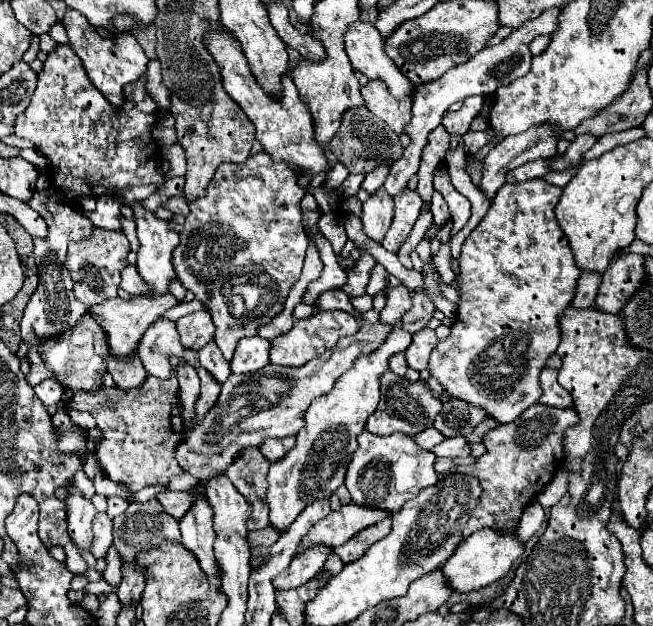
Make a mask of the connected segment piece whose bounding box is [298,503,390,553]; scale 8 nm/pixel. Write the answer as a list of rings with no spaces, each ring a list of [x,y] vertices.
[[[356,503],[342,505],[340,511],[330,511],[328,517],[318,521],[310,529],[310,533],[302,539],[298,553],[316,543],[338,547],[346,543],[350,537],[354,537],[358,531],[364,531],[366,527],[380,523],[382,519],[388,519],[388,517],[390,515],[386,515],[386,511],[378,511],[376,507],[358,507]]]

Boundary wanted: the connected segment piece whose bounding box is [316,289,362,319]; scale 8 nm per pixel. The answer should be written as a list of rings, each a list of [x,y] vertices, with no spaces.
[[[340,289],[320,293],[318,299],[316,299],[316,307],[318,307],[318,309],[340,309],[340,311],[346,311],[346,313],[362,319],[362,313],[352,307],[350,295],[346,295],[346,293],[340,291]]]

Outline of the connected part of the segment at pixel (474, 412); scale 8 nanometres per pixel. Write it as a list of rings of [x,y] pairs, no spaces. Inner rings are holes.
[[[448,399],[444,403],[444,409],[434,419],[434,429],[438,429],[444,437],[466,437],[486,417],[488,415],[482,411],[482,407],[472,407],[472,403],[464,403],[460,399]]]

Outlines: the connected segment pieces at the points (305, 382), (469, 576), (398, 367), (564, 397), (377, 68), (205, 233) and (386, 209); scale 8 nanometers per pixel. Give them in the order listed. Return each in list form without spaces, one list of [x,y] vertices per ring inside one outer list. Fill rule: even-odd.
[[[378,321],[378,323],[362,323],[356,335],[342,337],[336,347],[326,351],[324,355],[312,359],[302,367],[282,367],[282,365],[266,365],[262,371],[254,371],[254,375],[230,375],[222,385],[222,393],[206,415],[200,427],[186,433],[184,441],[178,445],[176,459],[190,475],[200,481],[208,481],[212,475],[220,475],[232,463],[232,459],[244,447],[260,447],[268,437],[288,437],[296,435],[304,427],[304,411],[310,407],[312,399],[320,395],[328,395],[334,383],[344,375],[358,355],[374,353],[390,335],[394,327]]]
[[[482,529],[470,537],[466,537],[456,547],[454,555],[444,563],[442,571],[454,591],[466,593],[466,591],[474,591],[474,589],[480,589],[488,583],[502,579],[522,553],[524,553],[524,543],[518,539],[516,529],[510,531],[510,535],[498,535],[498,531]]]
[[[398,353],[398,355],[392,355],[390,357],[390,371],[394,371],[396,375],[404,375],[406,373],[406,357],[404,353]]]
[[[544,367],[542,373],[540,373],[540,387],[542,387],[542,397],[540,397],[540,403],[542,405],[552,405],[552,407],[570,407],[574,401],[572,401],[572,395],[556,381],[558,377],[558,371],[556,369],[550,369],[550,367]]]
[[[356,21],[350,25],[346,33],[346,55],[354,67],[370,81],[382,79],[386,87],[390,87],[390,95],[394,99],[406,99],[406,95],[414,95],[416,87],[402,75],[402,71],[394,65],[394,61],[384,53],[382,35],[370,23]]]
[[[262,151],[250,155],[246,163],[220,165],[208,185],[208,195],[188,203],[190,213],[186,217],[184,231],[180,233],[180,243],[174,249],[172,263],[180,283],[190,289],[196,299],[206,303],[216,325],[214,343],[220,347],[222,355],[226,355],[226,361],[232,359],[234,347],[242,337],[256,335],[258,325],[266,325],[282,311],[290,287],[302,273],[302,263],[308,247],[308,237],[302,227],[302,197],[304,189],[298,185],[296,173],[290,171],[286,163],[274,163],[270,155]],[[252,291],[262,291],[264,297],[268,297],[268,303],[252,301]]]
[[[380,187],[364,205],[364,215],[362,215],[362,225],[364,233],[372,237],[374,241],[382,241],[386,231],[390,229],[392,217],[394,217],[394,203],[392,197],[386,195],[384,187]]]

